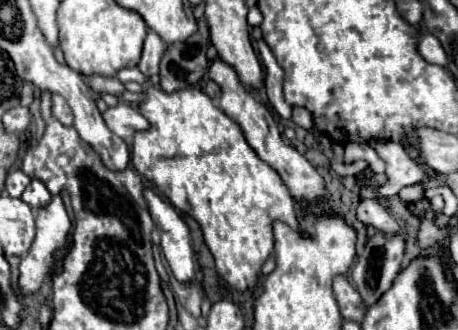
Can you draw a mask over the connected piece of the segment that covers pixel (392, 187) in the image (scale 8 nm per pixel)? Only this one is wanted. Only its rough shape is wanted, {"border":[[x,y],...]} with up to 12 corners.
{"border":[[369,139],[387,163],[387,185],[379,197],[391,197],[401,187],[427,183],[429,175],[411,159],[401,143]]}

